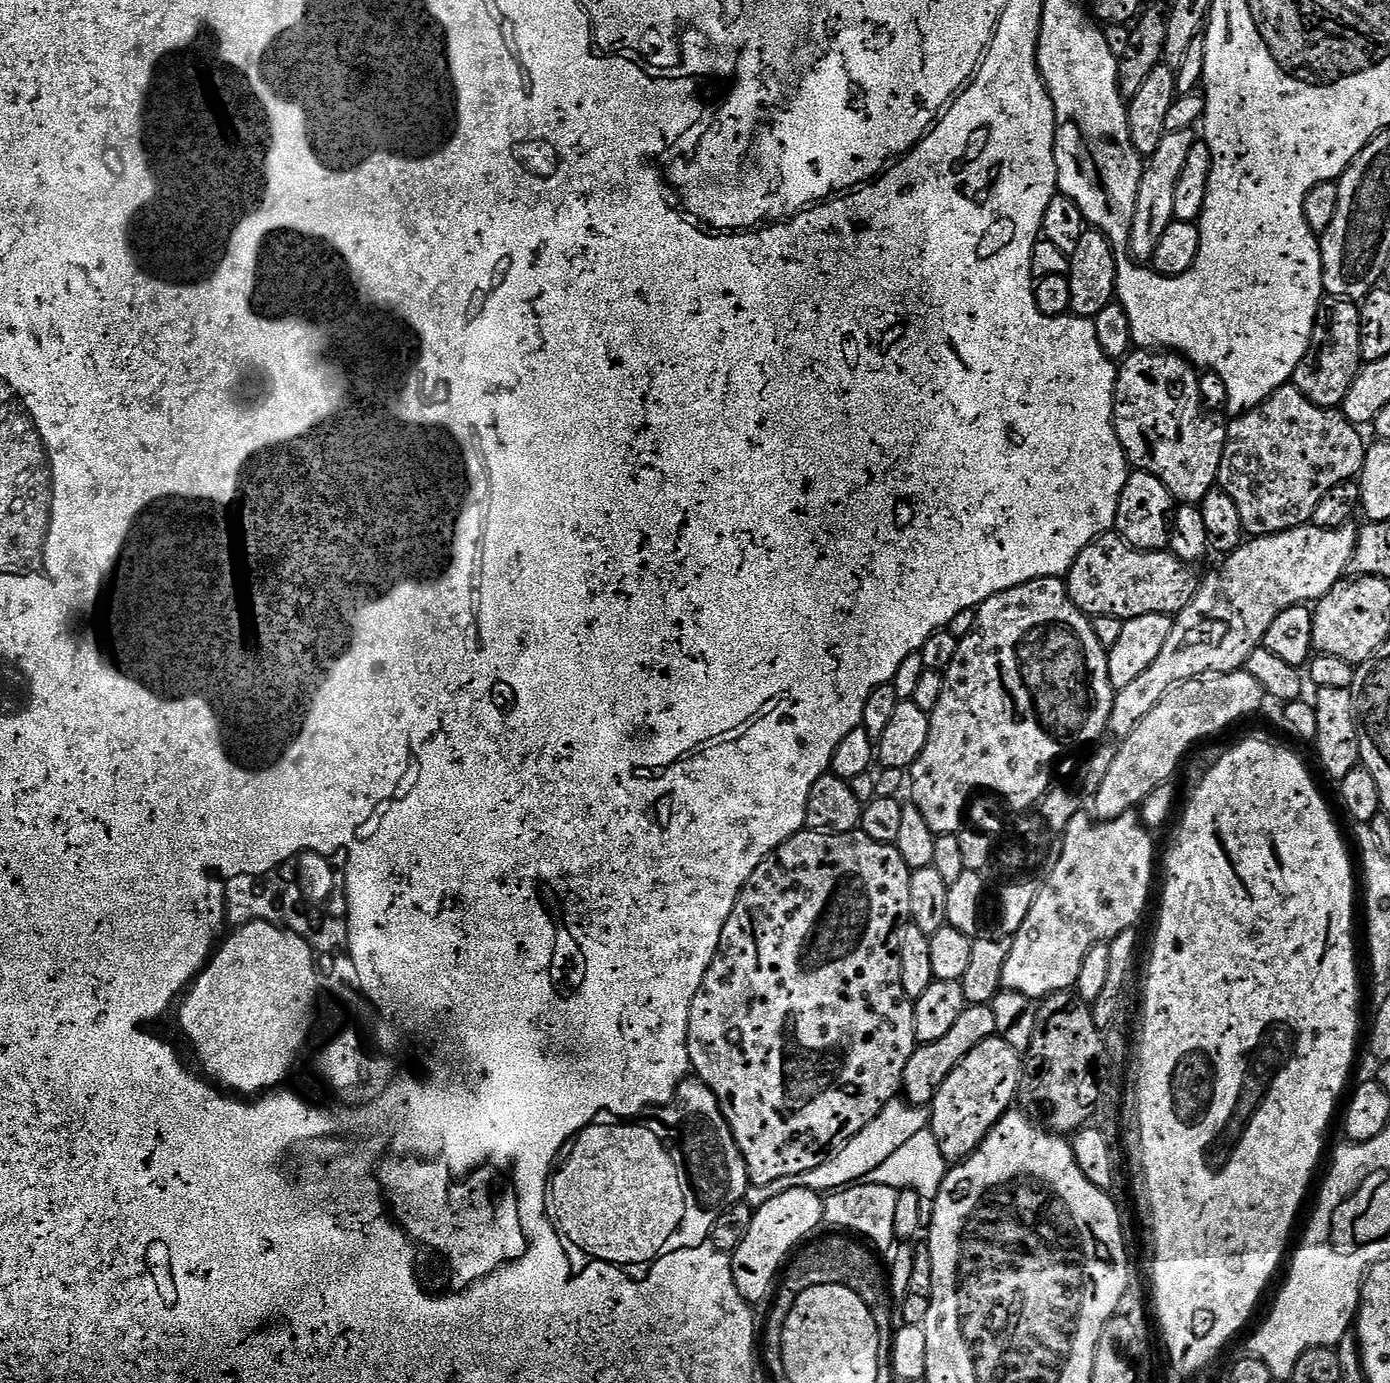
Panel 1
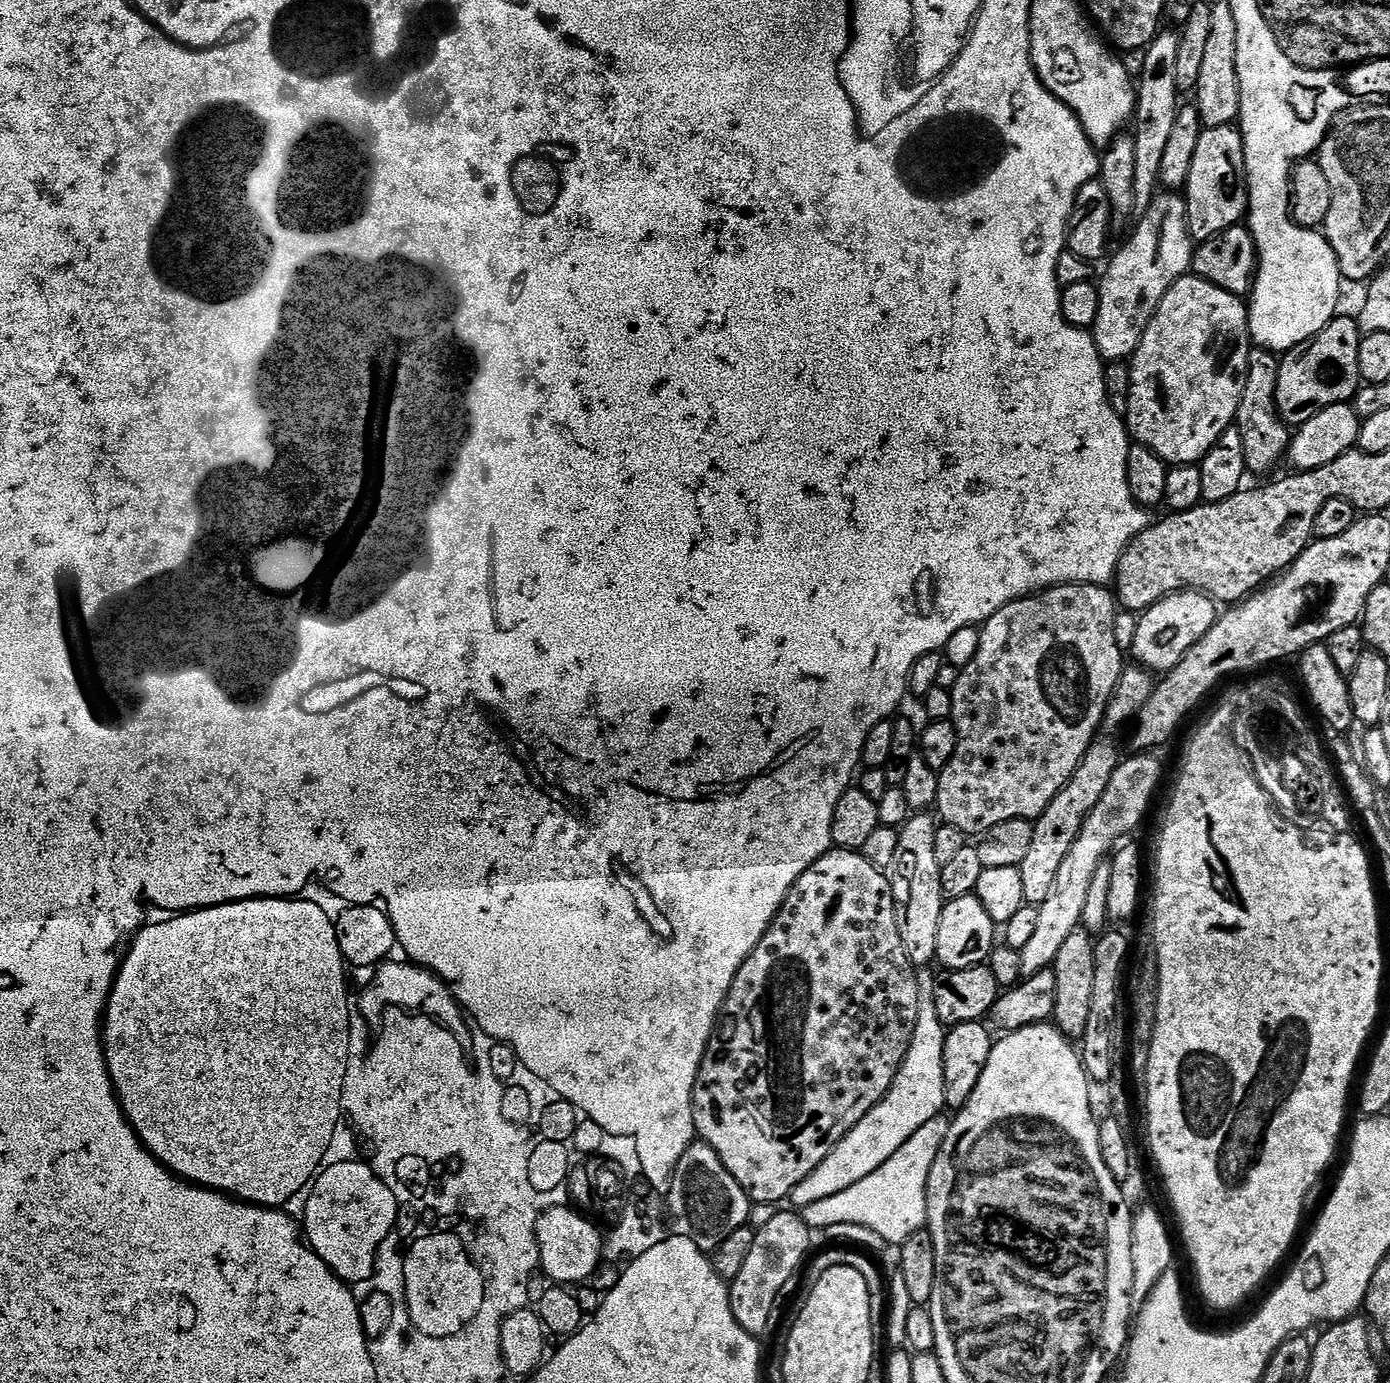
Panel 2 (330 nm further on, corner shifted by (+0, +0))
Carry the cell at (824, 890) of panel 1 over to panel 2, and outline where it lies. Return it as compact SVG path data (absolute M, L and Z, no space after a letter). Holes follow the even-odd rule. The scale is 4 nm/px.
M833 847L806 874L802 874L788 891L778 914L766 930L762 942L754 946L750 958L742 962L728 996L718 1017L718 1027L714 1038L708 1043L706 1054L700 1063L696 1075L696 1085L692 1091L692 1113L697 1137L708 1144L722 1158L722 1166L734 1174L734 1182L744 1187L744 1193L753 1205L776 1204L779 1200L787 1201L792 1195L794 1186L802 1178L810 1178L818 1166L834 1150L834 1146L890 1090L898 1070L908 1053L910 1042L914 1038L914 1026L918 1022L920 1009L920 982L917 969L906 958L902 950L902 934L898 934L896 903L892 893L892 881L881 869L875 868L864 856L863 851L850 848Z

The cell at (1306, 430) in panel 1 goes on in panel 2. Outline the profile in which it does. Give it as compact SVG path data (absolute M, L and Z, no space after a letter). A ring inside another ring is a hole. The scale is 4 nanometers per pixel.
M1253 347L1248 356L1248 373L1243 373L1240 405L1234 427L1242 434L1242 450L1246 454L1249 473L1268 472L1285 459L1290 443L1290 428L1276 412L1276 375L1280 361L1273 353Z

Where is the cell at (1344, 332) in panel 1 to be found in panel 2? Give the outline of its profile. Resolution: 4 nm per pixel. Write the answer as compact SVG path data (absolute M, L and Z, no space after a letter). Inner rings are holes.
M1343 314L1332 317L1332 321L1316 336L1311 336L1306 343L1291 348L1279 357L1280 369L1276 375L1276 412L1281 420L1289 426L1304 424L1314 414L1326 410L1326 406L1349 403L1362 387L1360 371L1358 370L1358 350L1362 333L1359 323Z

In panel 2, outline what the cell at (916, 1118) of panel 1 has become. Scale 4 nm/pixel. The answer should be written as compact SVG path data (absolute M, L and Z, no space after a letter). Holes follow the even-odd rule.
M906 1054L894 1082L888 1093L826 1154L822 1166L810 1174L810 1178L802 1178L798 1186L794 1186L790 1197L793 1209L802 1210L814 1202L822 1202L822 1198L830 1198L830 1194L842 1194L842 1190L850 1190L854 1182L862 1182L882 1162L886 1162L903 1144L909 1140L930 1118L941 1115L945 1111L944 1102L944 1063L942 1054Z

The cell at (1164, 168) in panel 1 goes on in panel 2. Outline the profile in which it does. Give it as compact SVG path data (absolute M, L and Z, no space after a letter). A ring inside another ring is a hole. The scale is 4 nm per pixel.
M1172 190L1161 191L1152 199L1145 212L1139 213L1140 221L1132 232L1132 237L1125 242L1124 248L1116 252L1112 261L1109 259L1108 273L1098 280L1100 297L1098 298L1098 318L1094 335L1100 356L1105 362L1127 361L1138 350L1142 342L1142 334L1146 326L1151 322L1152 316L1158 310L1166 290L1174 286L1178 278L1189 275L1192 267L1192 253L1194 241L1188 232L1188 215L1186 214L1187 199L1183 195Z

